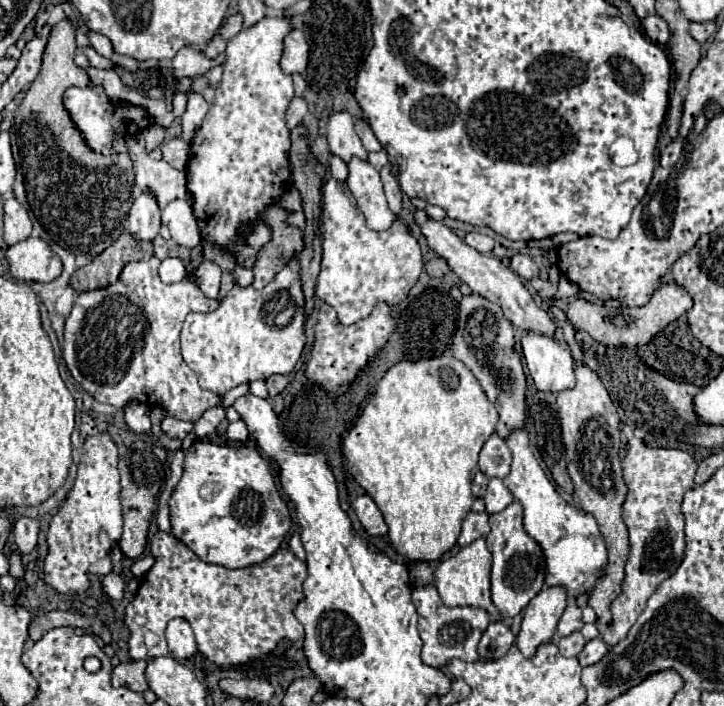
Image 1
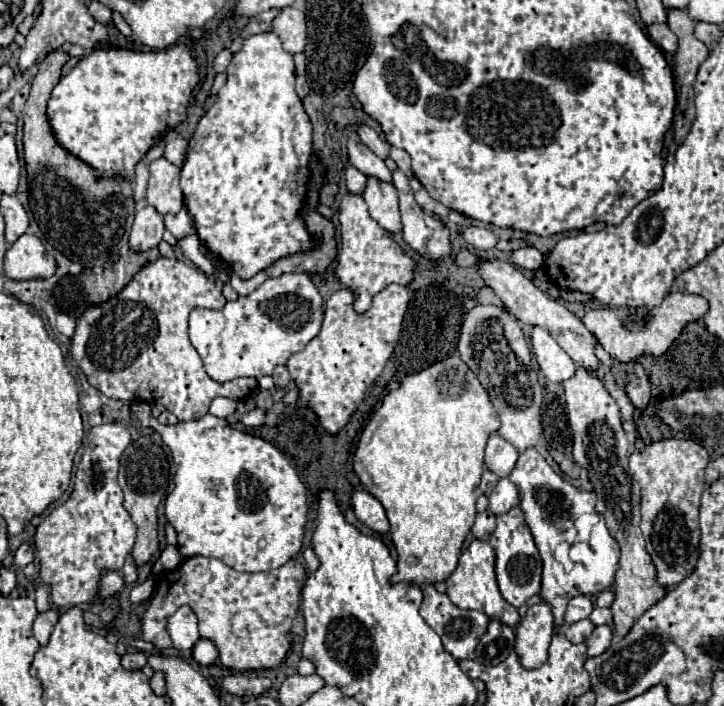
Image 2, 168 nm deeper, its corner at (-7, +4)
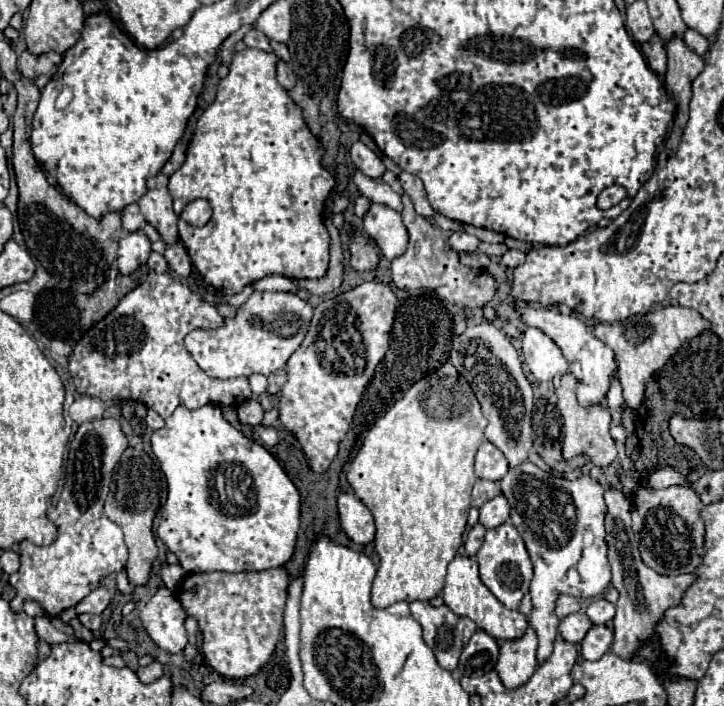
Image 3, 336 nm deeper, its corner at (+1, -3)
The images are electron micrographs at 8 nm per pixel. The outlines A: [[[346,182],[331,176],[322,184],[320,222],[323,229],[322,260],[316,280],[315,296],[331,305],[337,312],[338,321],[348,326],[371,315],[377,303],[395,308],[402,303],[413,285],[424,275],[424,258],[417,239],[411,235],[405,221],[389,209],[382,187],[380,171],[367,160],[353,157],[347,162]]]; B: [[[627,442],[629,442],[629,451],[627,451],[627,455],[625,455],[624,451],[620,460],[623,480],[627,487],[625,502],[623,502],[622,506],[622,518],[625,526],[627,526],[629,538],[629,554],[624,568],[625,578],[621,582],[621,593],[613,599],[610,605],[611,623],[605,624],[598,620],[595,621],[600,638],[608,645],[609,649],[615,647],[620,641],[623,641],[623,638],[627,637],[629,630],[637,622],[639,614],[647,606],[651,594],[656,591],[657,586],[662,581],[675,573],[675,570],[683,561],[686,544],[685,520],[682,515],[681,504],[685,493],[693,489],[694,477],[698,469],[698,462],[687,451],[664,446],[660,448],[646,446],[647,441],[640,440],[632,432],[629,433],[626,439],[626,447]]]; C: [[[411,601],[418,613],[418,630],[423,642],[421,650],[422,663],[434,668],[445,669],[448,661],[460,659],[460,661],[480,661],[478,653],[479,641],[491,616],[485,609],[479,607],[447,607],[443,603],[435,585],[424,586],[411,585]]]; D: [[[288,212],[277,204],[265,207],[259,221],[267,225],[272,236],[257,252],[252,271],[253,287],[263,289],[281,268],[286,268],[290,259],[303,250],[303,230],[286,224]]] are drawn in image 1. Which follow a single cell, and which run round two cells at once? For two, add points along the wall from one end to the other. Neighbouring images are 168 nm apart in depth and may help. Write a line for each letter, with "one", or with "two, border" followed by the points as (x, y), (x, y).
A: two, border (346, 182), (349, 193), (370, 228), (384, 230), (397, 218)
B: one
C: one
D: one

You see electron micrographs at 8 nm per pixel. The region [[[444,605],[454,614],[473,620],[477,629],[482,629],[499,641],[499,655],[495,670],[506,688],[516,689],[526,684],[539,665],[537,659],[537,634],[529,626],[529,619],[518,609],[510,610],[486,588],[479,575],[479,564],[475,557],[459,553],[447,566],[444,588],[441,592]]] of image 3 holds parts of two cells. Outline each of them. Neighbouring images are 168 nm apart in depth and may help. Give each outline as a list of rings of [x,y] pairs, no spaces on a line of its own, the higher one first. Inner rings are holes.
[[[459,553],[447,566],[444,588],[441,592],[444,605],[454,614],[466,619],[473,620],[477,629],[482,629],[501,642],[515,640],[524,635],[529,625],[529,619],[519,612],[518,609],[510,610],[496,596],[486,588],[479,575],[479,564],[475,557]]]
[[[529,625],[524,635],[515,640],[505,640],[499,643],[500,650],[495,670],[506,688],[516,689],[530,680],[539,665],[537,646],[537,634]]]

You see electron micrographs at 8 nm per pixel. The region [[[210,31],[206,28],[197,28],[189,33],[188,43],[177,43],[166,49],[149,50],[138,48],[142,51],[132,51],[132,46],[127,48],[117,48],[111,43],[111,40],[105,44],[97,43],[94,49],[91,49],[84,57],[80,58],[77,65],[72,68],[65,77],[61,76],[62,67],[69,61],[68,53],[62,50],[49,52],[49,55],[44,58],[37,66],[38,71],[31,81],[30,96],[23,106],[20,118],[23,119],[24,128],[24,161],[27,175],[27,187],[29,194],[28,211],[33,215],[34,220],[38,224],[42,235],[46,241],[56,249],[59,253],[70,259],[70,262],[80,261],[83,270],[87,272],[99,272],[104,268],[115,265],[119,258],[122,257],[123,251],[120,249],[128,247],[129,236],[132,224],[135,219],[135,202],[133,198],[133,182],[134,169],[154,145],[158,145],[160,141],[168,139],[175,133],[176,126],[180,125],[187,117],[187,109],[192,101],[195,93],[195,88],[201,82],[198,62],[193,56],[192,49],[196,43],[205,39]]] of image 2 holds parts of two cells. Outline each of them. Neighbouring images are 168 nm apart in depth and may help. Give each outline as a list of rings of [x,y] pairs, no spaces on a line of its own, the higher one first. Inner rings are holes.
[[[197,28],[191,30],[189,33],[189,42],[188,43],[177,43],[166,49],[161,50],[149,50],[144,48],[138,48],[142,51],[132,51],[132,46],[127,48],[117,48],[114,47],[111,43],[111,40],[105,42],[105,44],[97,43],[94,46],[94,49],[91,49],[84,57],[80,58],[77,65],[72,68],[65,77],[61,76],[59,83],[54,86],[50,99],[47,103],[46,116],[50,124],[50,129],[54,134],[55,141],[58,142],[58,145],[61,145],[62,149],[68,151],[70,155],[75,155],[80,161],[89,165],[94,171],[97,171],[100,174],[100,177],[112,178],[122,176],[122,178],[131,184],[134,182],[134,169],[146,154],[154,145],[158,145],[160,141],[168,139],[173,133],[175,133],[176,126],[180,125],[187,117],[187,109],[189,104],[192,101],[193,95],[195,93],[195,88],[201,82],[200,71],[198,69],[198,62],[193,56],[192,49],[195,47],[196,43],[201,42],[205,39],[210,31],[206,28]]]
[[[62,50],[49,52],[37,66],[38,71],[31,81],[30,96],[23,106],[20,118],[23,119],[24,128],[24,161],[27,175],[29,194],[28,211],[33,215],[42,235],[46,241],[59,253],[70,259],[70,262],[80,261],[83,270],[99,272],[104,268],[115,265],[122,257],[120,249],[128,247],[132,224],[135,219],[135,202],[133,198],[133,184],[124,180],[122,176],[104,178],[100,177],[89,165],[80,161],[75,155],[62,149],[54,139],[52,129],[46,116],[47,103],[52,89],[59,83],[62,67],[69,61],[68,53]]]

